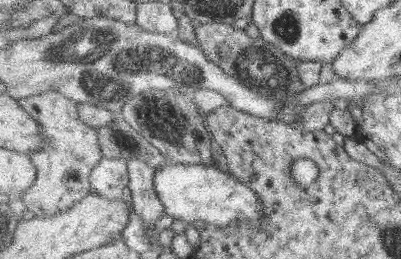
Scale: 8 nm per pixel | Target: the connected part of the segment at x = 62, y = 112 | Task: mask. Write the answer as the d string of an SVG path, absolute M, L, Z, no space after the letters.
M49 91L28 98L21 98L18 100L18 104L24 106L24 109L28 110L28 114L40 122L40 125L44 127L44 135L46 135L41 147L42 150L34 154L34 164L38 168L38 180L32 188L28 188L28 192L20 194L22 203L27 208L26 211L31 211L32 214L44 218L73 207L92 192L90 174L92 174L94 166L102 160L103 150L98 140L97 129L84 124L78 118L78 106L76 106L77 103L74 100L66 98L58 92Z

